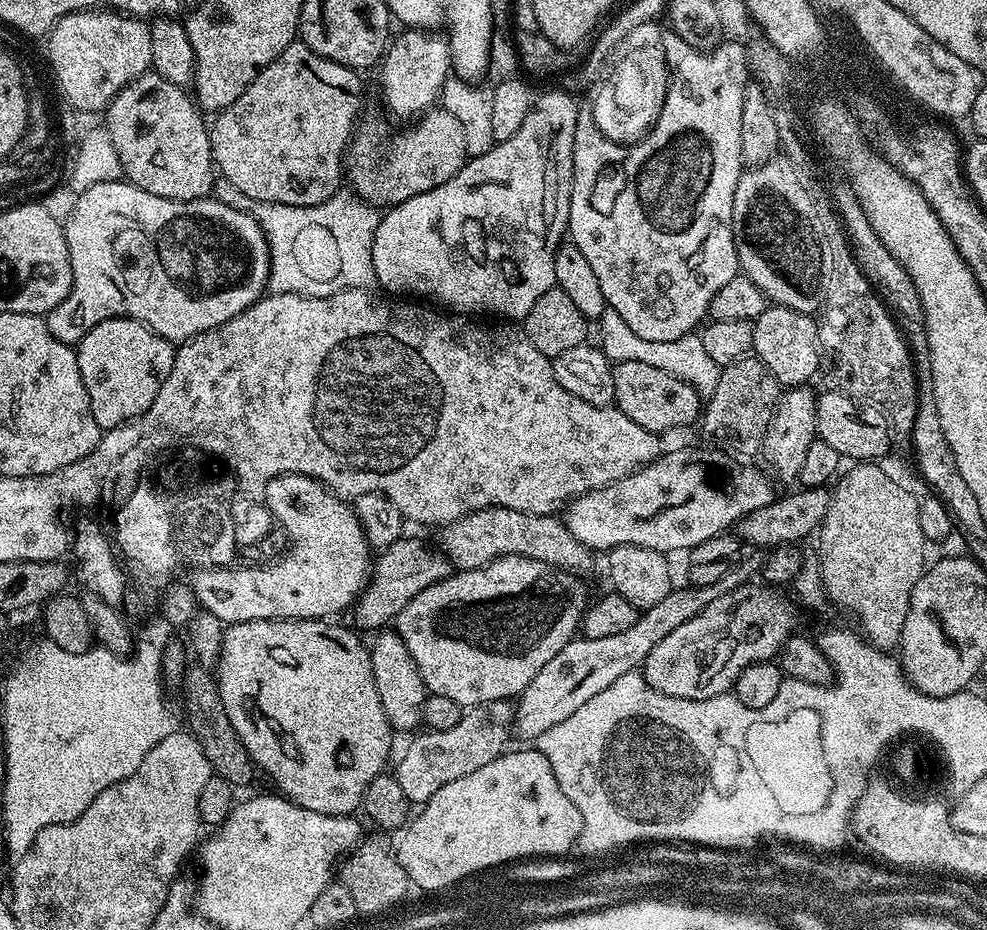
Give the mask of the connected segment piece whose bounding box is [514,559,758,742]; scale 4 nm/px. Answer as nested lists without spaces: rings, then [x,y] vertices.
[[[743,560],[733,564],[732,568],[726,570],[726,574],[722,574],[722,578],[718,578],[718,582],[713,584],[692,584],[687,586],[688,588],[673,587],[672,592],[666,594],[666,598],[662,598],[662,602],[658,602],[658,606],[643,609],[634,622],[634,626],[630,626],[622,633],[607,638],[573,638],[569,644],[562,646],[562,650],[558,650],[558,654],[554,654],[554,658],[550,658],[550,662],[546,662],[546,666],[542,666],[542,670],[530,682],[530,686],[526,686],[524,693],[515,701],[515,735],[525,736],[528,739],[525,741],[528,742],[535,741],[536,737],[546,734],[546,730],[550,730],[550,726],[558,726],[558,722],[570,718],[570,714],[574,714],[574,710],[578,710],[578,706],[590,702],[590,698],[594,698],[594,694],[602,694],[602,690],[606,690],[606,686],[610,686],[610,682],[618,682],[618,678],[622,678],[622,674],[637,671],[647,660],[650,650],[654,650],[654,646],[662,644],[667,636],[672,636],[674,630],[678,630],[682,626],[682,622],[696,620],[698,614],[702,614],[706,610],[706,606],[710,606],[714,602],[714,598],[722,598],[735,593],[736,589],[745,587],[751,581],[748,579],[755,572],[757,575],[757,561],[755,564],[752,560]]]

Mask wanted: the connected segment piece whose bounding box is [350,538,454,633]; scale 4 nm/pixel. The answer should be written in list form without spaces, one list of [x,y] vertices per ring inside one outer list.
[[[401,538],[389,548],[383,549],[377,555],[380,556],[377,560],[375,557],[368,583],[350,608],[350,616],[356,619],[357,629],[365,628],[368,632],[373,631],[372,633],[387,629],[406,606],[406,602],[410,602],[410,598],[418,598],[418,594],[422,594],[426,586],[434,586],[434,582],[442,582],[447,576],[452,575],[453,565],[439,547],[427,548],[420,540],[408,539]]]

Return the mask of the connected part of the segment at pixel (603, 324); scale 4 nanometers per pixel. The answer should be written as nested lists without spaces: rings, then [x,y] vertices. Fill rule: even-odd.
[[[611,310],[605,311],[600,317],[598,327],[600,327],[601,340],[599,343],[609,360],[647,362],[649,366],[658,366],[658,370],[666,370],[666,374],[674,374],[682,378],[690,386],[694,386],[694,390],[702,398],[709,398],[714,394],[722,368],[714,362],[714,358],[710,358],[710,354],[706,354],[706,350],[702,350],[699,335],[689,334],[674,342],[646,342],[646,338],[638,338],[638,334],[634,334],[634,330],[630,330],[630,326],[622,322],[620,315]]]

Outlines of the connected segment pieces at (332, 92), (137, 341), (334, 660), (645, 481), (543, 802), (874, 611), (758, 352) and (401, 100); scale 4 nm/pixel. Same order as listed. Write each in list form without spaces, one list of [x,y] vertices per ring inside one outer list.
[[[300,39],[293,40],[290,46],[286,46],[286,50],[282,50],[282,54],[278,54],[278,58],[274,58],[274,62],[270,62],[270,66],[262,69],[258,78],[254,78],[254,82],[250,82],[250,86],[246,86],[246,90],[242,94],[242,98],[238,98],[238,102],[215,113],[213,120],[216,121],[211,121],[208,137],[212,147],[212,163],[218,169],[219,175],[223,179],[229,180],[239,192],[258,202],[285,204],[286,206],[318,206],[322,202],[326,202],[326,198],[333,196],[341,187],[342,177],[346,172],[348,145],[351,144],[358,121],[361,119],[360,107],[364,104],[364,88],[360,85],[360,76],[361,73],[357,69],[347,68],[338,62],[330,62],[326,58],[314,54],[314,50],[310,50],[310,46],[303,44]]]
[[[123,318],[107,320],[94,326],[80,339],[80,343],[75,345],[75,349],[78,370],[82,374],[86,394],[90,394],[90,410],[94,414],[94,422],[98,422],[102,430],[139,421],[144,413],[150,410],[154,398],[158,398],[158,390],[162,390],[162,382],[166,382],[166,374],[170,374],[170,366],[174,366],[176,357],[173,341],[162,338],[157,332],[151,332],[137,320]]]
[[[325,618],[323,620],[255,620],[227,625],[214,675],[218,694],[222,698],[222,706],[226,706],[226,718],[230,718],[230,726],[234,726],[242,746],[250,754],[253,765],[259,771],[261,768],[281,788],[277,789],[299,808],[318,810],[318,814],[327,816],[350,816],[363,805],[366,786],[370,786],[370,782],[374,782],[374,778],[385,771],[384,763],[392,752],[394,729],[388,725],[388,719],[382,710],[382,698],[378,698],[378,686],[374,686],[372,653],[369,645],[363,644],[355,636],[357,633],[351,627],[343,628],[336,623],[340,622]]]
[[[676,448],[673,452],[665,451],[653,464],[639,468],[610,486],[602,486],[598,490],[590,490],[577,496],[563,509],[562,519],[570,534],[574,534],[578,542],[593,550],[646,546],[665,554],[680,551],[683,553],[685,550],[697,548],[710,538],[727,533],[731,524],[733,527],[743,516],[766,506],[774,499],[773,481],[761,472],[748,464],[735,464],[730,457],[723,456],[720,452],[703,452],[700,448]]]
[[[524,746],[521,752],[505,751],[504,755],[494,758],[482,770],[458,778],[458,782],[449,782],[438,790],[419,809],[420,812],[409,819],[406,827],[399,833],[399,842],[395,845],[396,857],[406,870],[407,879],[418,887],[425,888],[428,894],[439,893],[448,880],[456,880],[460,872],[468,868],[480,868],[480,864],[496,864],[496,860],[508,860],[509,855],[533,858],[545,850],[562,850],[572,844],[576,828],[580,828],[580,816],[576,816],[574,802],[564,800],[561,788],[556,788],[554,772],[548,772],[548,764],[540,756],[532,756],[532,746]]]
[[[856,462],[835,481],[832,501],[818,529],[818,555],[823,595],[856,619],[869,644],[892,650],[900,643],[910,594],[926,567],[926,541],[918,523],[920,500],[891,480],[880,466]]]
[[[770,306],[752,325],[752,352],[765,364],[770,374],[778,384],[785,389],[799,388],[809,383],[812,375],[821,371],[820,339],[818,338],[818,323],[809,313],[790,310],[779,306]]]
[[[404,30],[400,37],[389,43],[379,65],[380,88],[384,91],[384,104],[392,116],[403,122],[411,121],[429,111],[439,101],[444,81],[450,76],[448,42],[443,35],[432,30]]]

